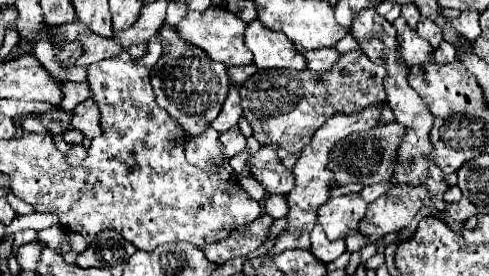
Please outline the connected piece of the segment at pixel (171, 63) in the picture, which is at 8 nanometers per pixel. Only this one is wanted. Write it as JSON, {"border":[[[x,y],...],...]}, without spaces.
{"border":[[[169,24],[159,30],[159,38],[163,44],[163,54],[151,70],[151,84],[157,104],[165,108],[185,128],[185,132],[199,136],[211,126],[211,120],[219,114],[221,104],[227,98],[227,68],[219,62],[213,62],[199,46],[185,42],[181,34],[177,34],[177,30],[173,30]]]}

